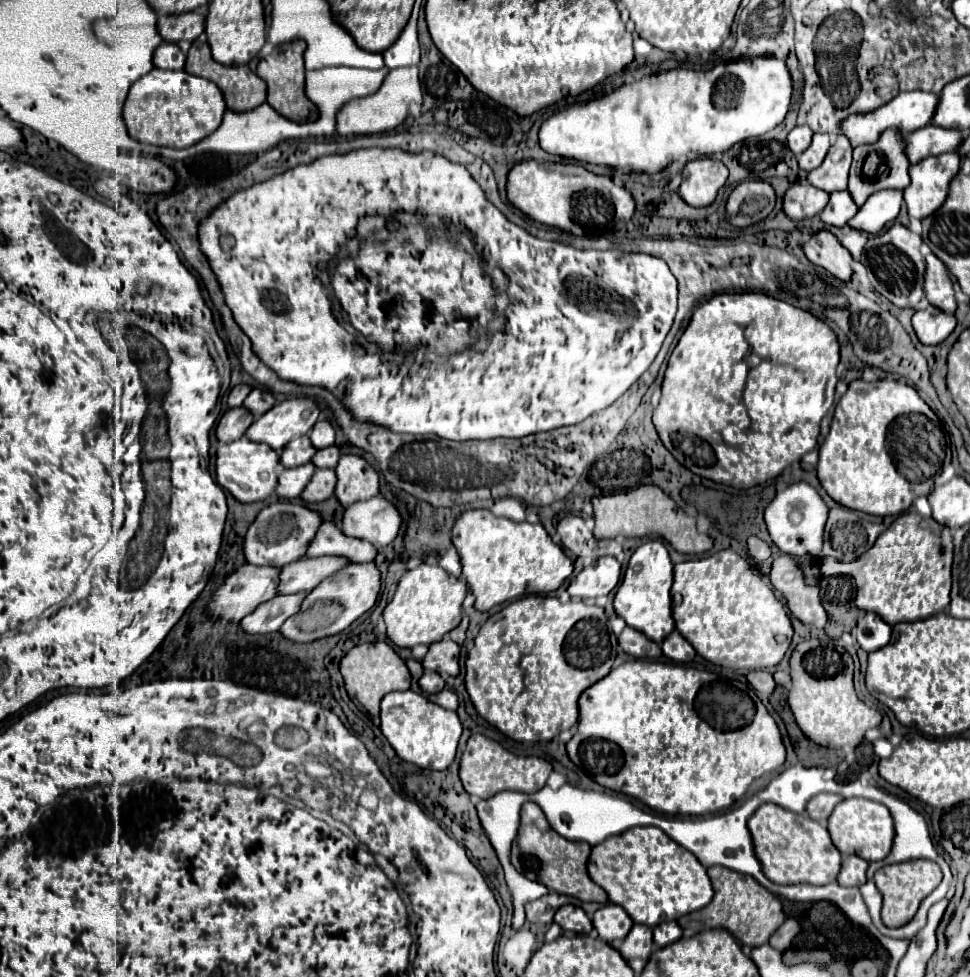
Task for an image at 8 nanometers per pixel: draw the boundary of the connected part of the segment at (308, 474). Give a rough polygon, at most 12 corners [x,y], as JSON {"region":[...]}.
{"region":[[312,463],[280,471],[276,495],[296,499],[312,479]]}

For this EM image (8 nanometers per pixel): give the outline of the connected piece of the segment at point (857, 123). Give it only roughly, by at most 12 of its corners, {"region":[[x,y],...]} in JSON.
{"region":[[900,93],[872,113],[840,121],[852,147],[886,129],[916,131],[930,123],[938,97]]}

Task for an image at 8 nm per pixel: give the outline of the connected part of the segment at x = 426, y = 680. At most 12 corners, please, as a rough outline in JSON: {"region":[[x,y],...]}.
{"region":[[424,673],[418,683],[424,693],[440,693],[444,681],[438,673]]}

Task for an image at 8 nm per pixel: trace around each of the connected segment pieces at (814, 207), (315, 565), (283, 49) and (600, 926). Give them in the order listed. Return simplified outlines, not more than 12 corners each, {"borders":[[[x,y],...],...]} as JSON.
{"borders":[[[794,183],[782,197],[792,221],[818,215],[828,193]],[[302,557],[284,565],[278,593],[312,591],[346,567],[344,557]],[[302,39],[258,63],[268,103],[304,123],[318,117],[304,93]],[[614,903],[594,913],[604,941],[624,939],[634,921]]]}

